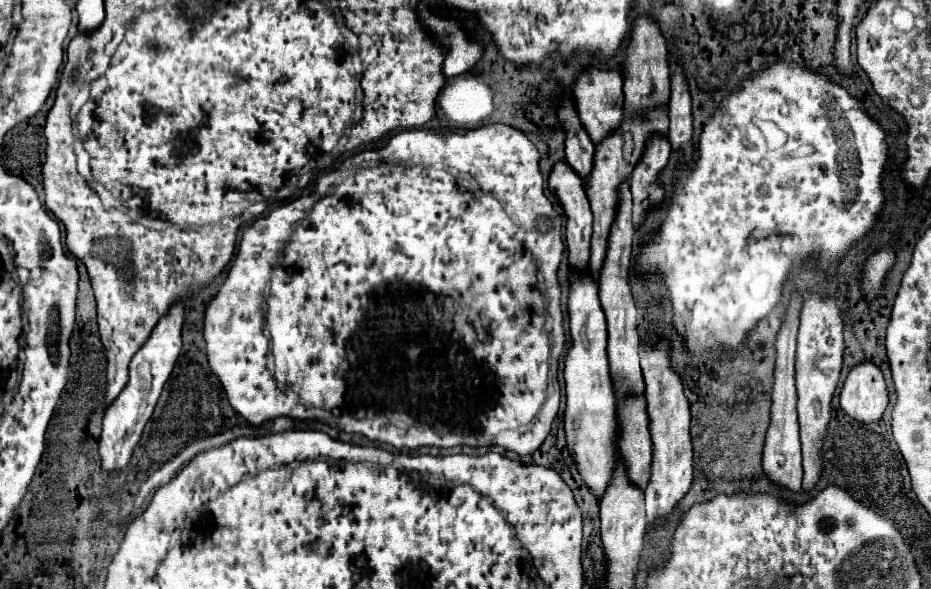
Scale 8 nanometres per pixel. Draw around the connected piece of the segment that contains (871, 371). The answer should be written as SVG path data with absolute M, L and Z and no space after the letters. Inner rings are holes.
M873 362L855 366L841 390L841 408L859 422L877 422L889 406L889 390Z

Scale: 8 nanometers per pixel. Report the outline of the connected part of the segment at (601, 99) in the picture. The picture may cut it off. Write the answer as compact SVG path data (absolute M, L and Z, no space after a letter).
M593 68L589 74L581 74L581 78L575 84L575 100L577 100L577 110L581 116L581 124L585 124L585 130L589 132L589 138L593 144L605 136L605 132L613 132L617 124L623 120L623 80L615 70L605 70L605 68Z

